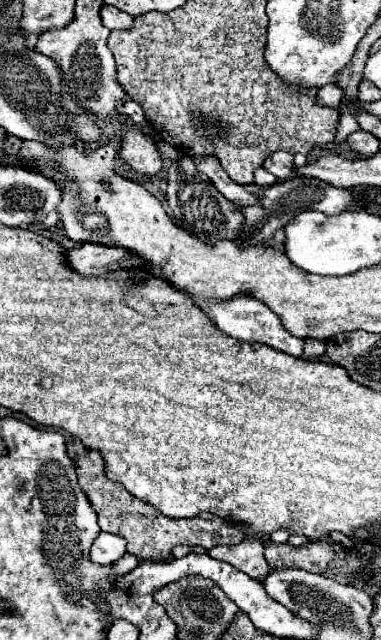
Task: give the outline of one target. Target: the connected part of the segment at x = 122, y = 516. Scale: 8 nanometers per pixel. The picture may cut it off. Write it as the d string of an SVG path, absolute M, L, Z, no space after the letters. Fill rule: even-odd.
M86 451L82 455L76 455L74 459L76 473L80 479L80 489L88 497L90 505L98 513L98 525L102 531L118 533L126 537L128 541L128 553L136 555L144 561L170 561L172 549L178 545L202 545L204 549L212 549L216 545L232 545L246 537L246 531L240 523L232 523L226 519L220 519L210 513L200 513L190 519L170 519L162 515L158 509L154 509L150 503L144 503L130 495L122 485L116 485L106 477L104 459L98 451Z

